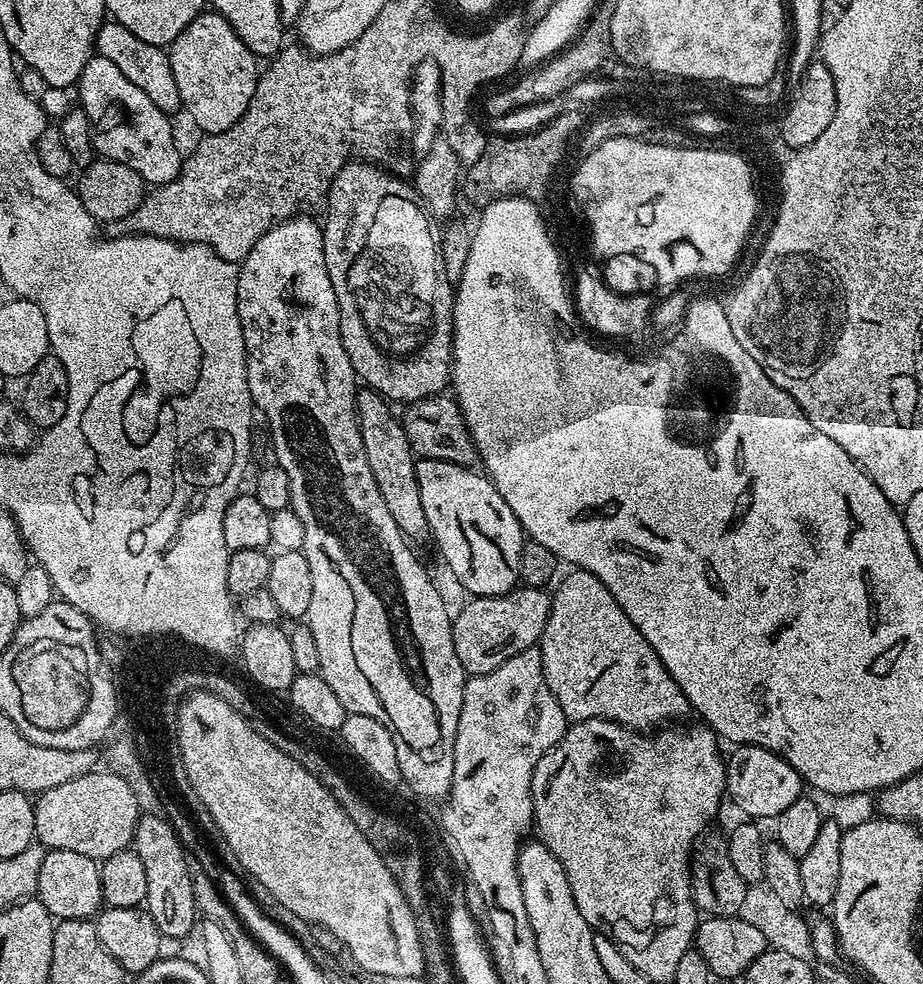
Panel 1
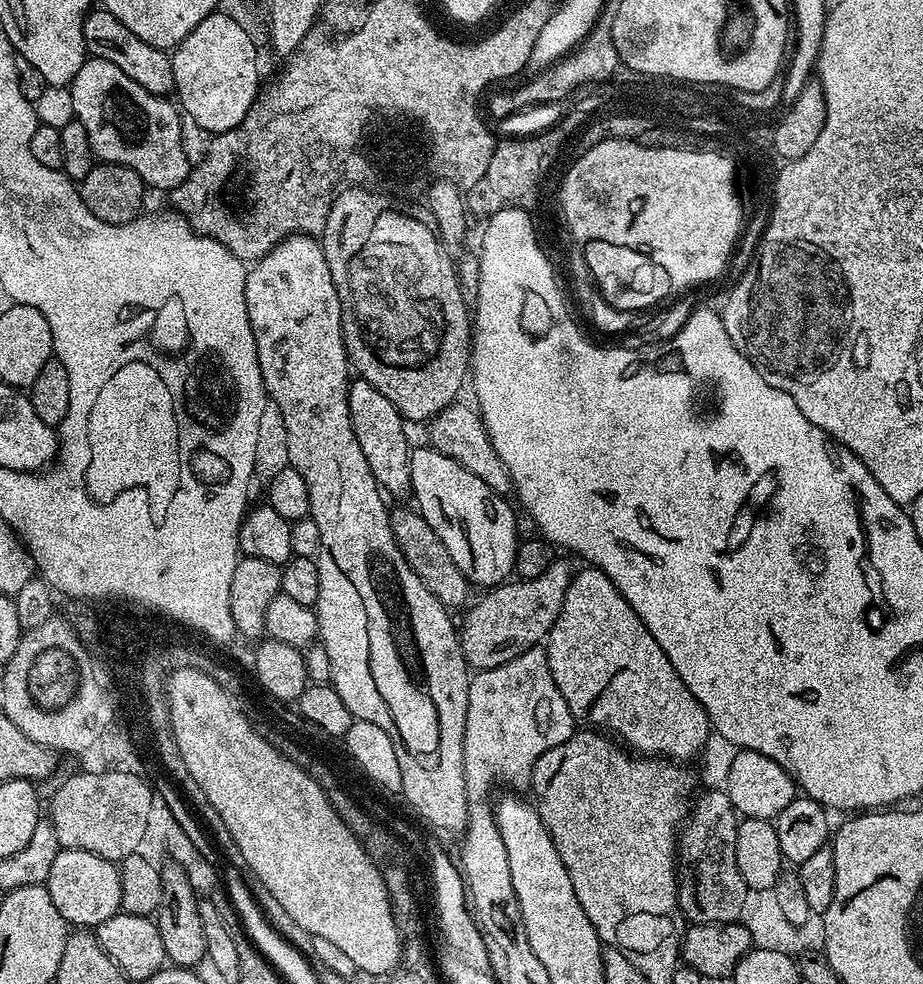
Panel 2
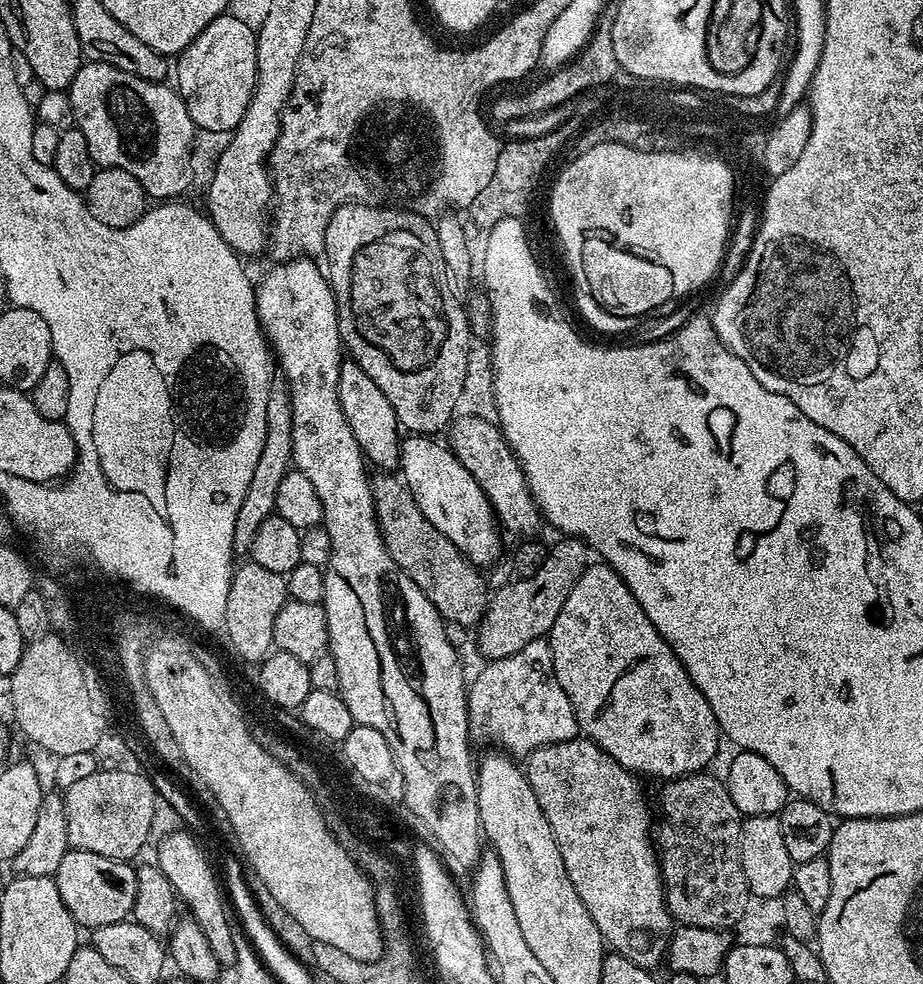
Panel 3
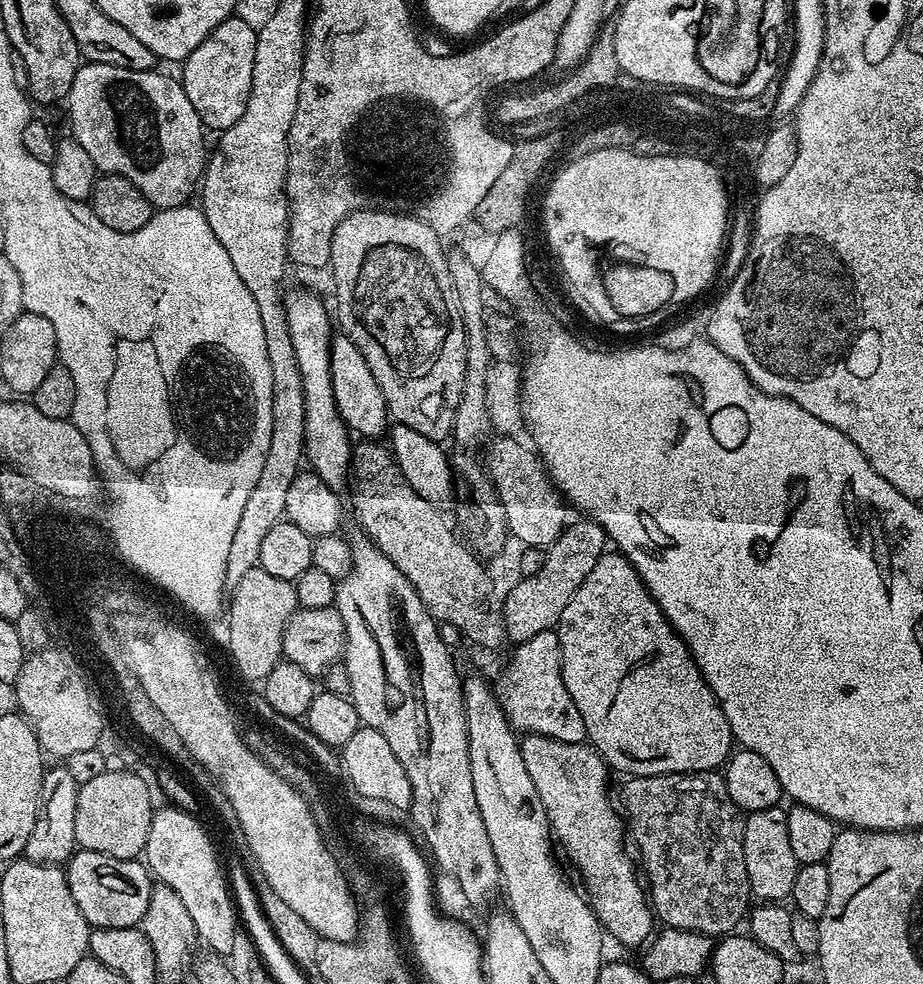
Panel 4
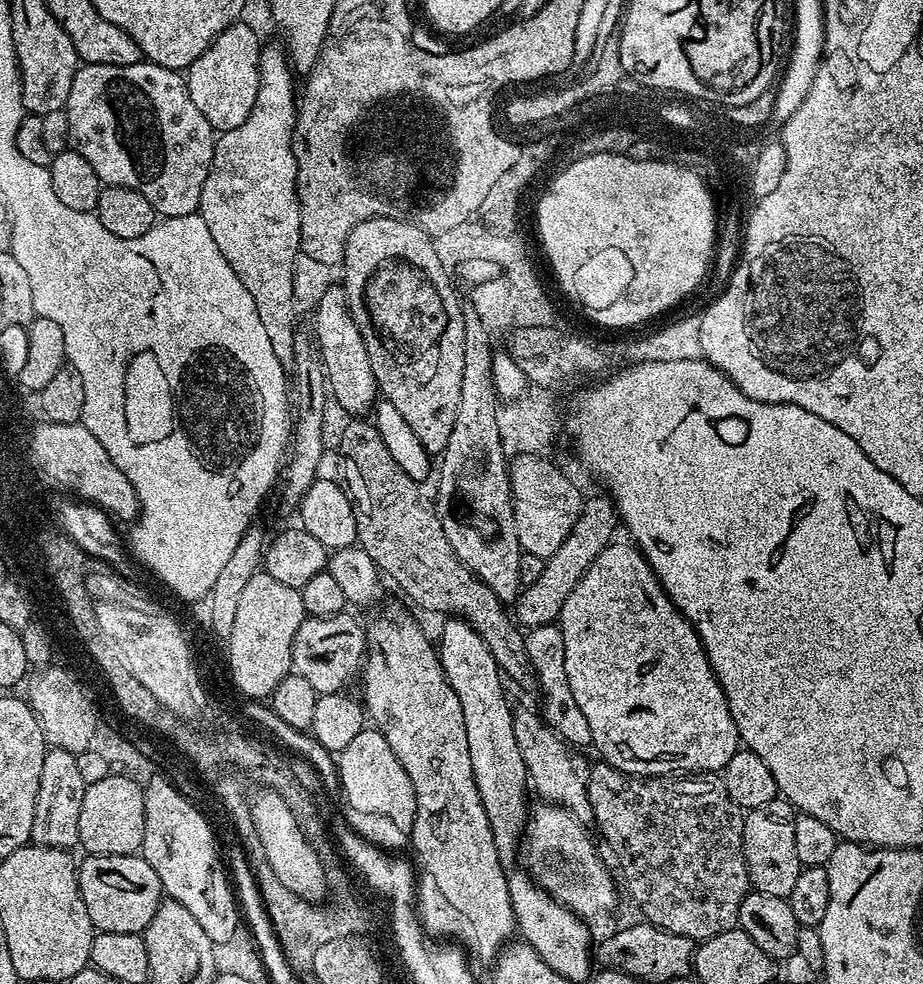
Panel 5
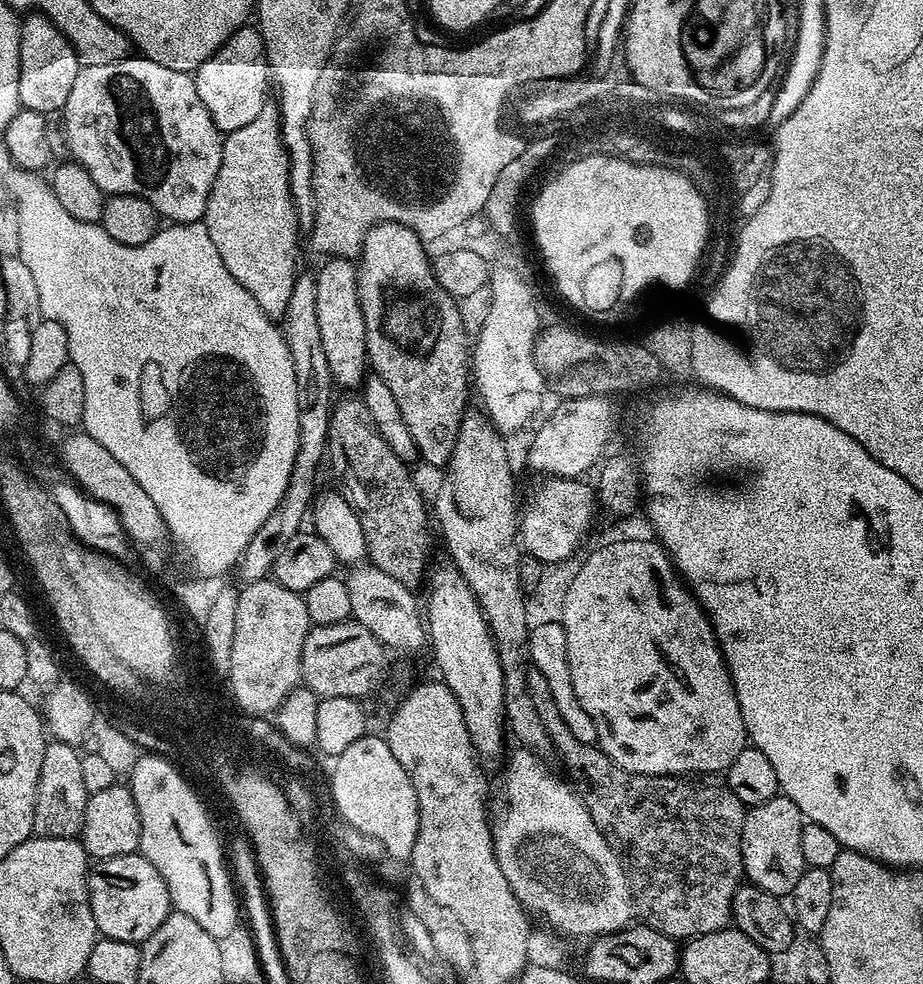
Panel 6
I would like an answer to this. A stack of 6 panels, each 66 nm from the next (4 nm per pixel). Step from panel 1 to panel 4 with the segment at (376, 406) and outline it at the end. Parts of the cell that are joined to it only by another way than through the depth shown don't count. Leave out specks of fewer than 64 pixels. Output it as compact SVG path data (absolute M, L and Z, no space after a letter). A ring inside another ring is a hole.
M336 334L332 337L330 350L330 378L334 386L334 402L338 406L338 414L344 419L344 426L349 433L360 438L380 438L390 428L390 417L386 398L382 398L382 386L370 374L370 365L362 358L362 350L348 336Z

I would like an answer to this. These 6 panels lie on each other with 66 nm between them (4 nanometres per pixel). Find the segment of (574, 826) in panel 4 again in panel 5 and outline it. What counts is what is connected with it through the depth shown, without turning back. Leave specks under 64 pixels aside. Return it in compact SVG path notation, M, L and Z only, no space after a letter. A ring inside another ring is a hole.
M524 708L513 715L514 739L518 742L518 754L522 754L522 762L526 762L528 779L543 801L550 804L558 804L561 808L567 808L569 812L575 812L577 816L584 818L589 815L588 805L588 768L577 749L569 746L557 732L545 722L539 711L531 712Z

